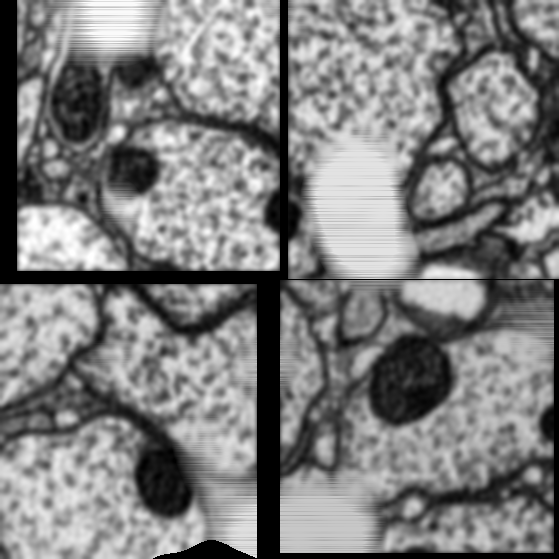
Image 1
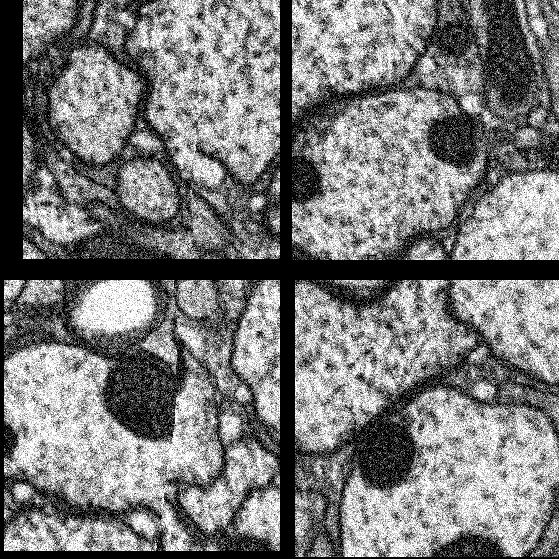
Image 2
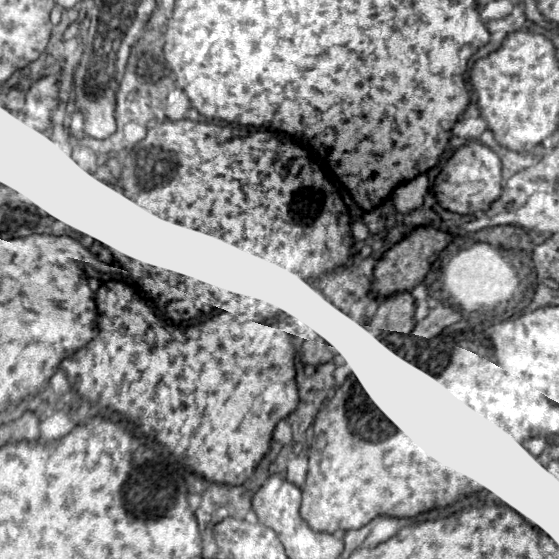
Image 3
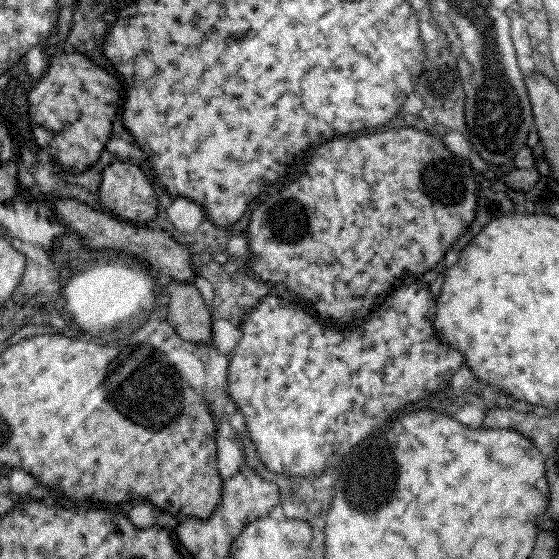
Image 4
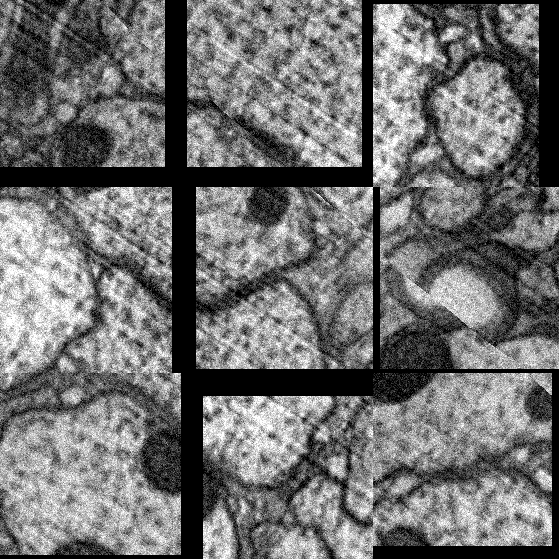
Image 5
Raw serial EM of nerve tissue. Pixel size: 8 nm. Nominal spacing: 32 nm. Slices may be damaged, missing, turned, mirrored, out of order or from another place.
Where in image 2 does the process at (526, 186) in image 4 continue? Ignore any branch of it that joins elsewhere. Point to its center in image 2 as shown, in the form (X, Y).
(528, 138)

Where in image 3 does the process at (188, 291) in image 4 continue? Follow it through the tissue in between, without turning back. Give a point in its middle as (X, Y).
(391, 323)

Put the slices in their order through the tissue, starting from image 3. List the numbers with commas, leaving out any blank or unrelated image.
3, 5, 2, 1, 4

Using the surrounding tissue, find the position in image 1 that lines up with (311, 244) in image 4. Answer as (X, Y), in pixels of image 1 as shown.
(263, 235)

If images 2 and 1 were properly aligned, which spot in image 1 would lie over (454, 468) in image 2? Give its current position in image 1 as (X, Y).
(96, 494)

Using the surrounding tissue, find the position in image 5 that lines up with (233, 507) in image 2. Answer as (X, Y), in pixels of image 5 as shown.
(333, 547)

